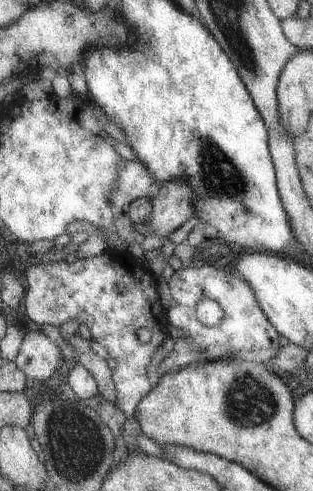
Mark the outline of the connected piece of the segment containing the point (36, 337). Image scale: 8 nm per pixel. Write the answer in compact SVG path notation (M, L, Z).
M34 326L27 332L16 362L31 381L43 383L60 370L64 360L62 348Z

